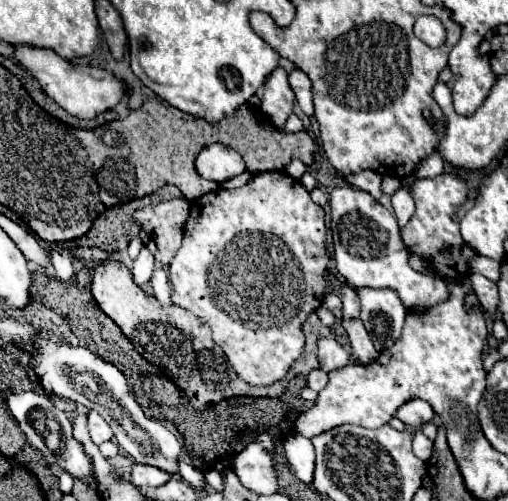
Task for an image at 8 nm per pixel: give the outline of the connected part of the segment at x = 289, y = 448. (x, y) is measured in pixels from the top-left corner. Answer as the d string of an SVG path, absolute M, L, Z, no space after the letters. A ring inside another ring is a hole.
M290 435L284 439L284 449L286 449L286 459L288 465L292 467L294 475L306 483L312 485L312 475L314 475L314 447L310 439L302 435Z

